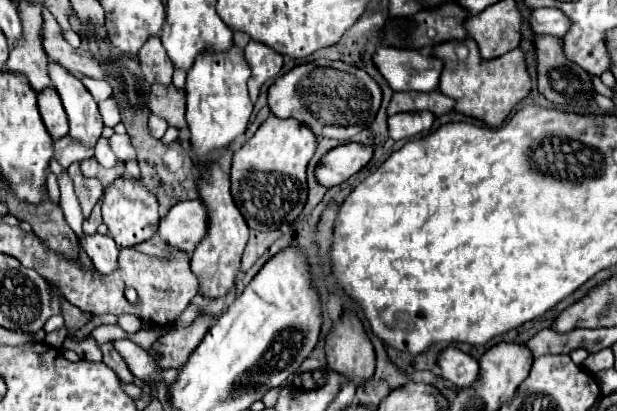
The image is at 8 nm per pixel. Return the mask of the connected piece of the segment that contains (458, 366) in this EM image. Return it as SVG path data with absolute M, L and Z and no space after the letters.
M448 346L438 354L438 366L442 370L442 376L458 388L472 386L480 372L478 362L470 354L458 350L456 346Z

